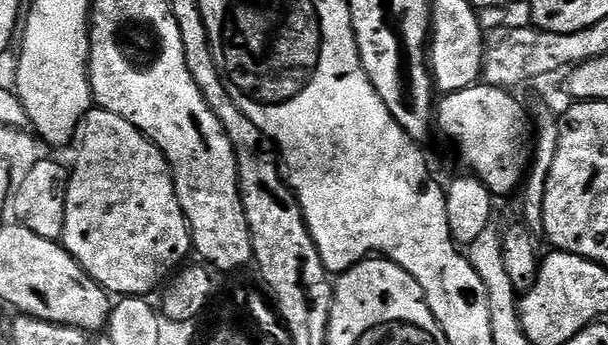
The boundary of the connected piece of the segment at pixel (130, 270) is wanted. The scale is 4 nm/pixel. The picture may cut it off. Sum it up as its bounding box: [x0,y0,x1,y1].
[61,107,193,297]

